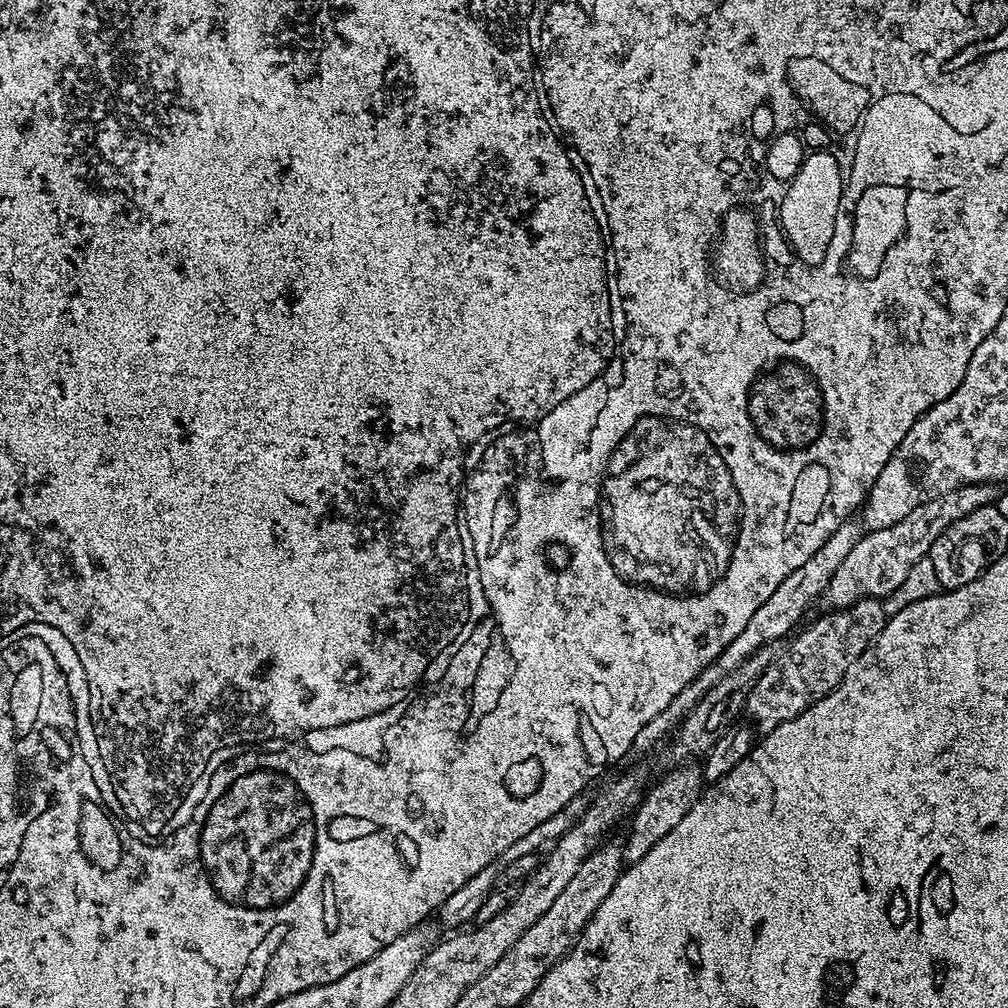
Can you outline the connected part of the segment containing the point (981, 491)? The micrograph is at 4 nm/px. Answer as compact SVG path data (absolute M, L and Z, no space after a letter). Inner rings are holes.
M994 484L958 486L958 490L942 494L942 498L934 498L934 502L922 502L922 506L918 506L918 510L910 510L902 522L869 531L830 578L826 591L827 607L839 610L849 608L859 600L891 596L894 590L902 586L902 582L906 582L906 576L910 570L914 570L917 562L931 553L934 542L938 542L938 538L950 525L958 522L958 518L966 518L966 514L974 514L974 510L989 507L997 495L998 488Z

